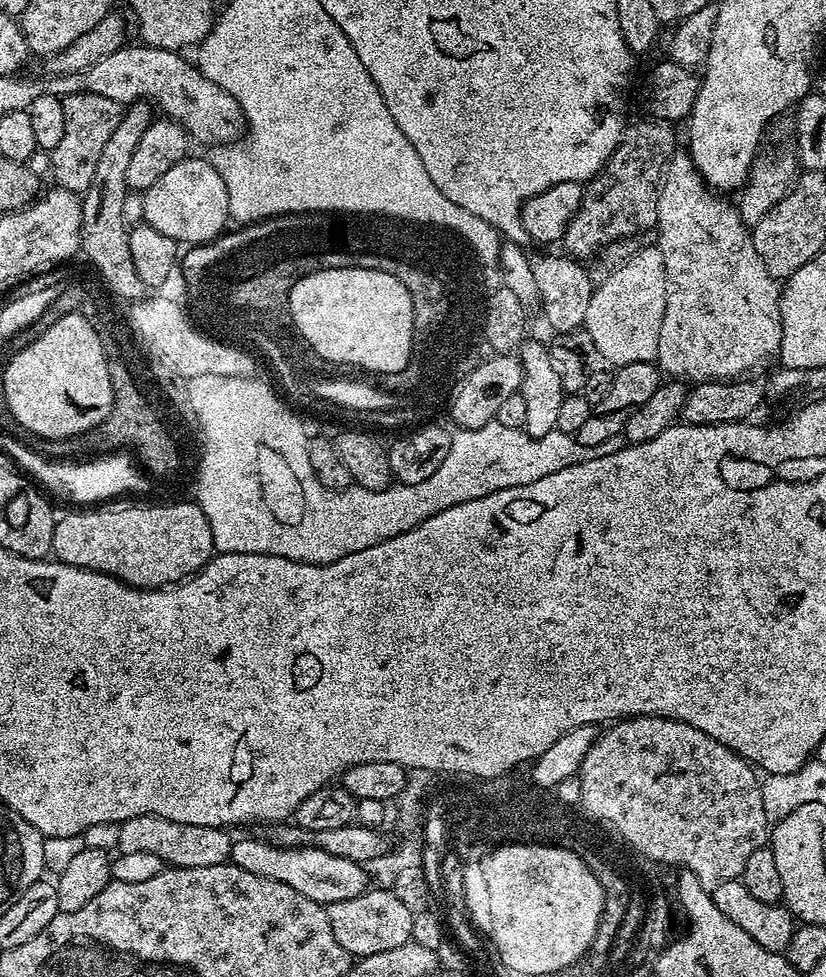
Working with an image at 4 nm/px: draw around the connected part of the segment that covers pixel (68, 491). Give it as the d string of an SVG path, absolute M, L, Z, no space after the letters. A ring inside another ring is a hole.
M17 446L12 450L10 456L16 467L27 473L45 493L65 500L68 506L100 506L105 502L115 501L125 494L144 492L148 488L149 477L137 467L133 457L128 454L105 454L83 462L65 462L63 460L45 460L38 454Z

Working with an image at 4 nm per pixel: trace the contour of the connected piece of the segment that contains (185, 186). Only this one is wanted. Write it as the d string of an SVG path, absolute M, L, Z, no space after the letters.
M185 158L170 166L154 186L146 189L143 197L143 223L162 230L166 238L174 238L184 246L199 246L217 239L225 231L224 223L230 220L226 186L216 167L204 158Z

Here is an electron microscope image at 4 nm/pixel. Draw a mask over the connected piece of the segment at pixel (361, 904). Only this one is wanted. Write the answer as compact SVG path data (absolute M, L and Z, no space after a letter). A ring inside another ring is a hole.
M365 890L356 898L346 898L345 901L334 902L327 905L328 917L330 918L330 930L334 930L334 938L342 950L346 950L349 956L359 958L370 954L382 954L382 950L394 950L394 946L402 946L409 943L412 938L412 918L414 913L396 897L395 891L372 892Z

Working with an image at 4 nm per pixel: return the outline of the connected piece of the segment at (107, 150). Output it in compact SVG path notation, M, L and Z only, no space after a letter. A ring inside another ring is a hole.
M143 98L123 109L114 134L110 134L110 139L102 149L98 166L94 169L94 178L83 192L80 205L82 255L95 261L107 284L121 289L124 296L135 298L141 297L146 289L142 278L138 278L138 270L134 270L134 262L130 259L129 225L125 224L122 218L122 206L126 203L130 191L126 182L126 170L130 167L130 157L134 155L142 134L146 134L146 130L152 125L154 113L151 107L153 108L153 105Z

